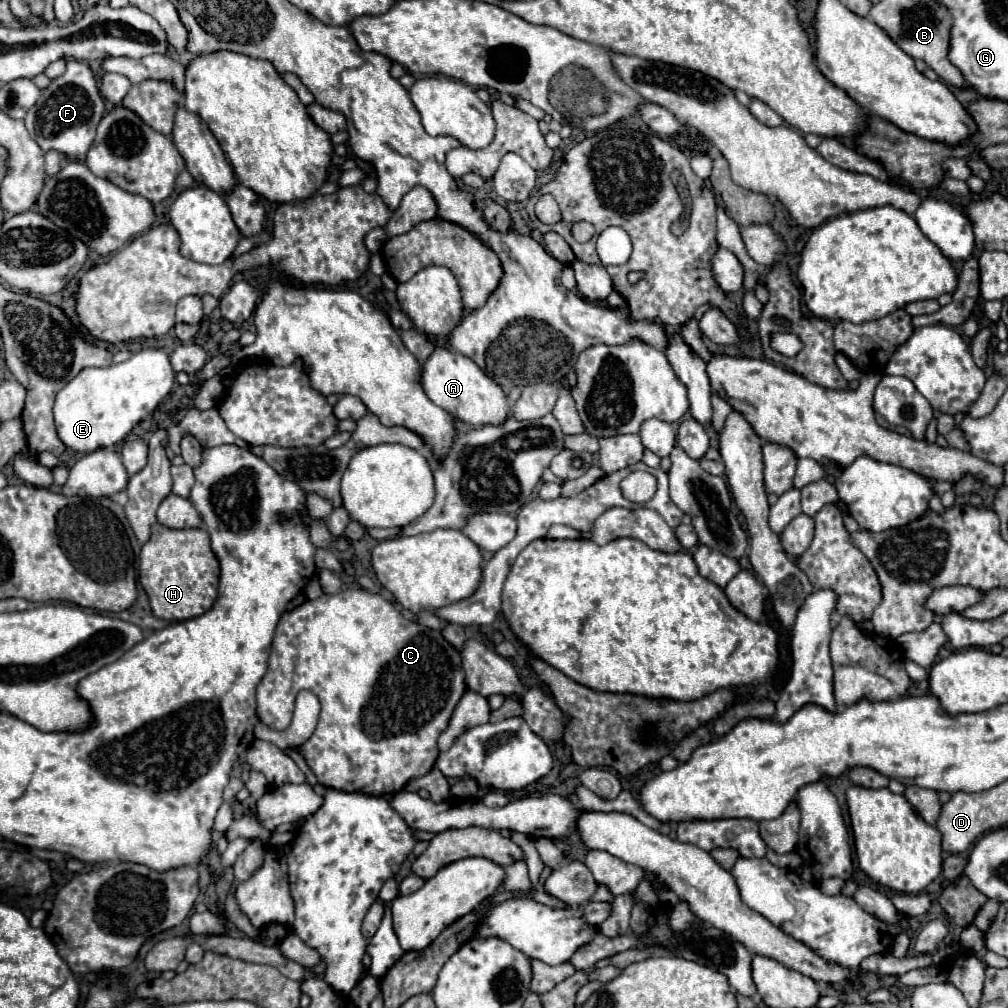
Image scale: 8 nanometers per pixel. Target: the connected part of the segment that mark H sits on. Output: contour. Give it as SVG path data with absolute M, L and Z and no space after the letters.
M155 523L151 539L139 555L139 583L149 595L155 617L165 621L185 621L203 615L217 597L219 561L211 549L209 533L203 529L169 529Z

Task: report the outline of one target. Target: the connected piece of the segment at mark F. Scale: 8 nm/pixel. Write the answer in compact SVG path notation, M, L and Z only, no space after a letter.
M67 61L67 71L43 89L39 101L27 111L25 127L43 151L59 151L73 159L83 159L95 139L95 129L105 115L105 99L97 89L97 79L87 63Z

